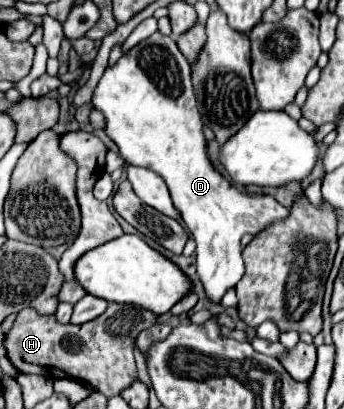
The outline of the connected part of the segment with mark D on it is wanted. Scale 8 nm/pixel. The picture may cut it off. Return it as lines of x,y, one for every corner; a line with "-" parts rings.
155,32
147,40
133,46
127,54
123,54
113,66
107,66
101,80
93,90
91,104
97,112
105,116
105,134
111,138
121,156
135,166
145,166
157,172
171,194
175,208
181,214
189,234
197,244
197,276
203,282
205,294
213,304
219,304
221,298
229,288
235,288
237,282
243,278
243,258
239,256
239,240
243,234
259,234
265,226
273,224
275,220
283,220
289,216
289,210
279,204
273,196
263,194
247,194
231,186
209,162
205,136
203,136
203,122
197,110
195,92
191,86
191,66
187,58
179,52
175,40
171,36
163,36

